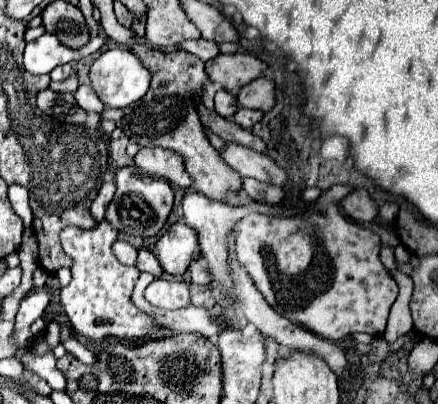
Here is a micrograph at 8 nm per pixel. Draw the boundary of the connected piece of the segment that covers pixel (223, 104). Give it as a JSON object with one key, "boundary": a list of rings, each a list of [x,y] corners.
{"boundary":[[[219,90],[215,94],[215,108],[223,118],[233,118],[233,114],[237,112],[239,104],[237,104],[237,96],[227,92],[227,90]]]}

